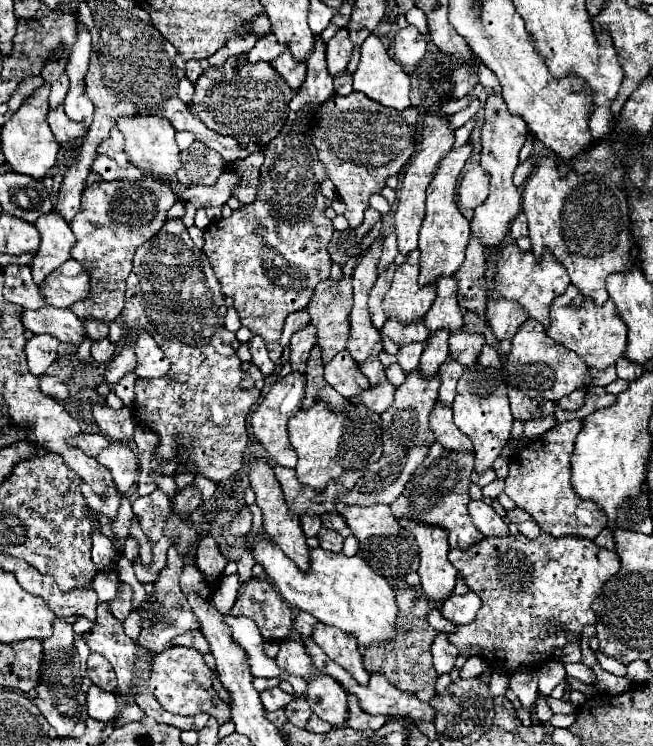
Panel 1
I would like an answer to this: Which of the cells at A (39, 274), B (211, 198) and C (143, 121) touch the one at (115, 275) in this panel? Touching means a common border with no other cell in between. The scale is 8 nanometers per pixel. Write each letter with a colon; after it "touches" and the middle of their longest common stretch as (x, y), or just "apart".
A: touches (75, 239)
B: touches (175, 193)
C: touches (157, 176)

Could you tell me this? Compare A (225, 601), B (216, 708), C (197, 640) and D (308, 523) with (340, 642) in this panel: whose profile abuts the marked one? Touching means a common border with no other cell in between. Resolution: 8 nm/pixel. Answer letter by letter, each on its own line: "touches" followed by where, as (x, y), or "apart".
A: apart
B: apart
C: apart
D: apart

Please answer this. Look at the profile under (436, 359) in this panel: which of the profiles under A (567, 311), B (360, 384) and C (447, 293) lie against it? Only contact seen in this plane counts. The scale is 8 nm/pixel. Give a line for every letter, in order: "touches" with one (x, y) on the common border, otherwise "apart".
A: apart
B: apart
C: touches (442, 328)

